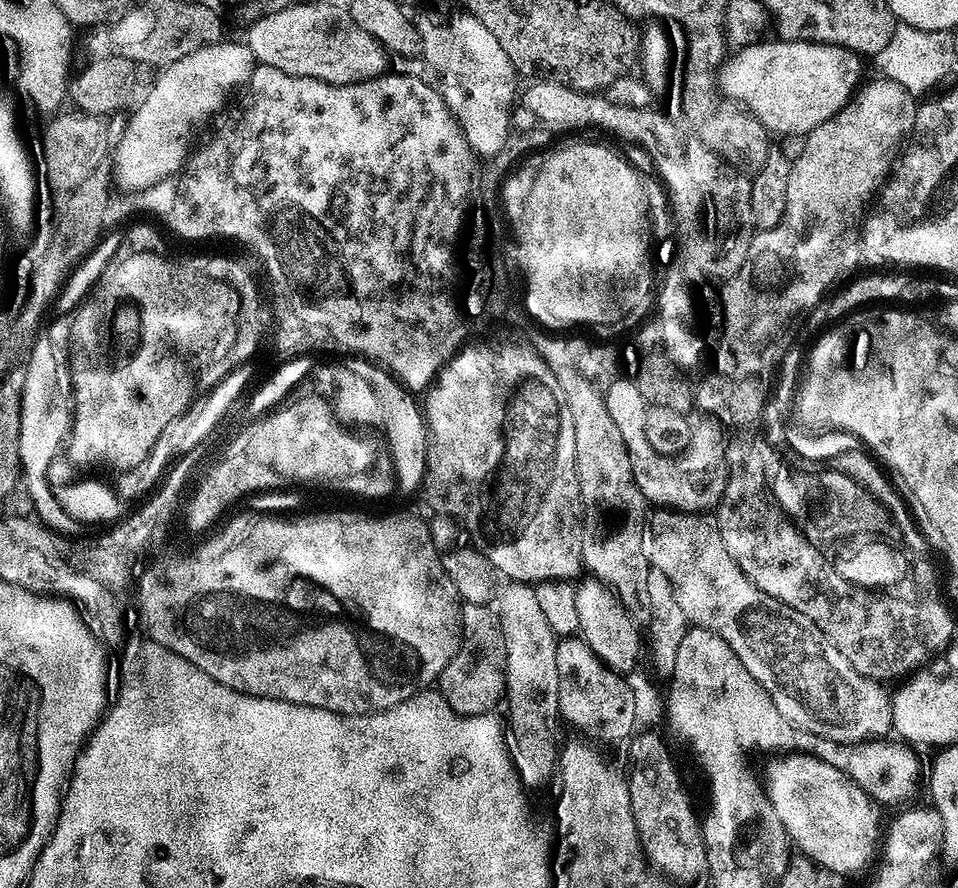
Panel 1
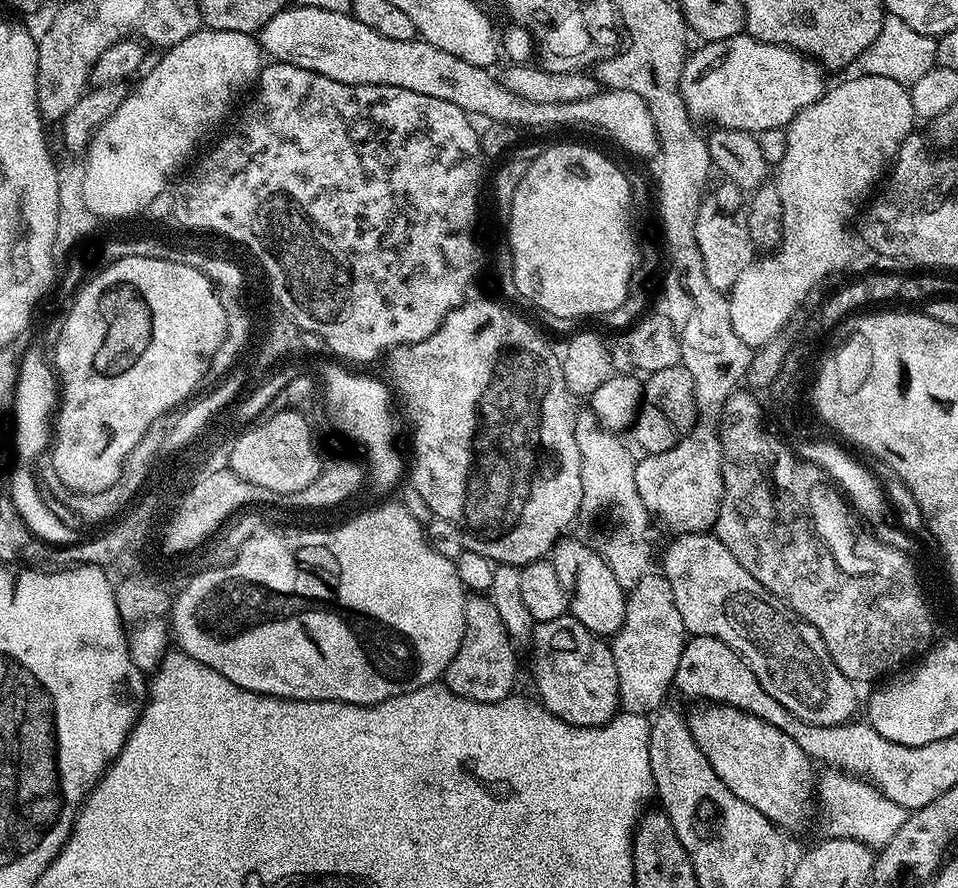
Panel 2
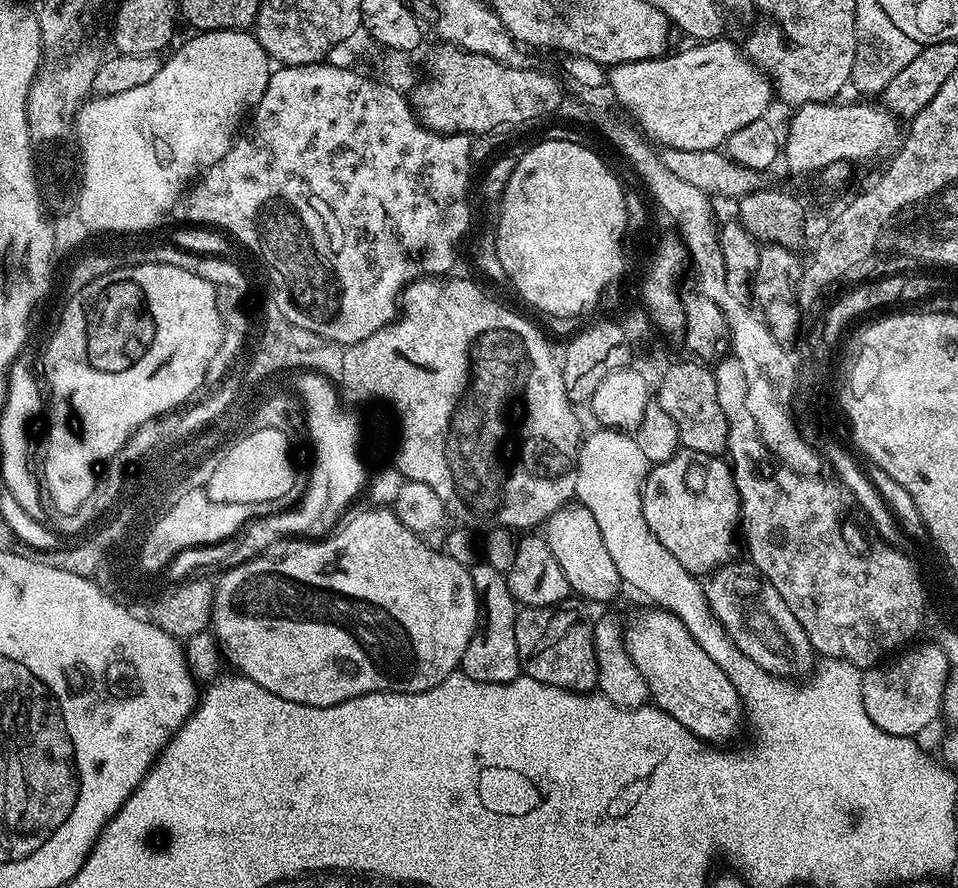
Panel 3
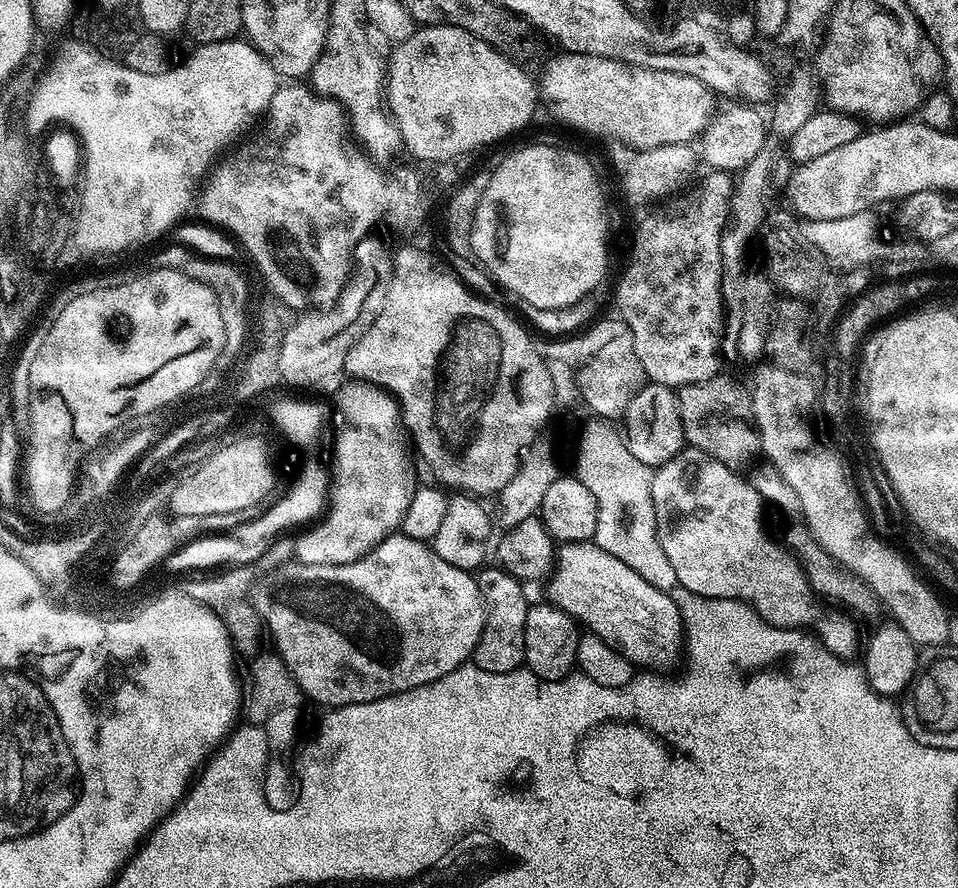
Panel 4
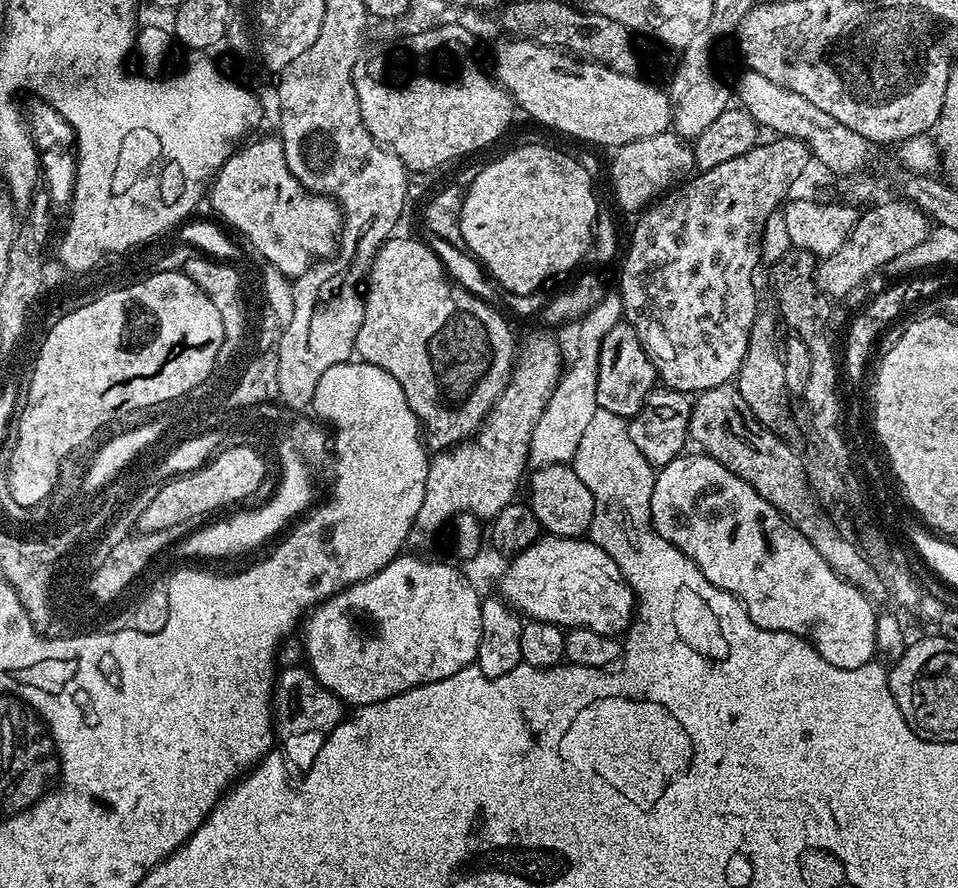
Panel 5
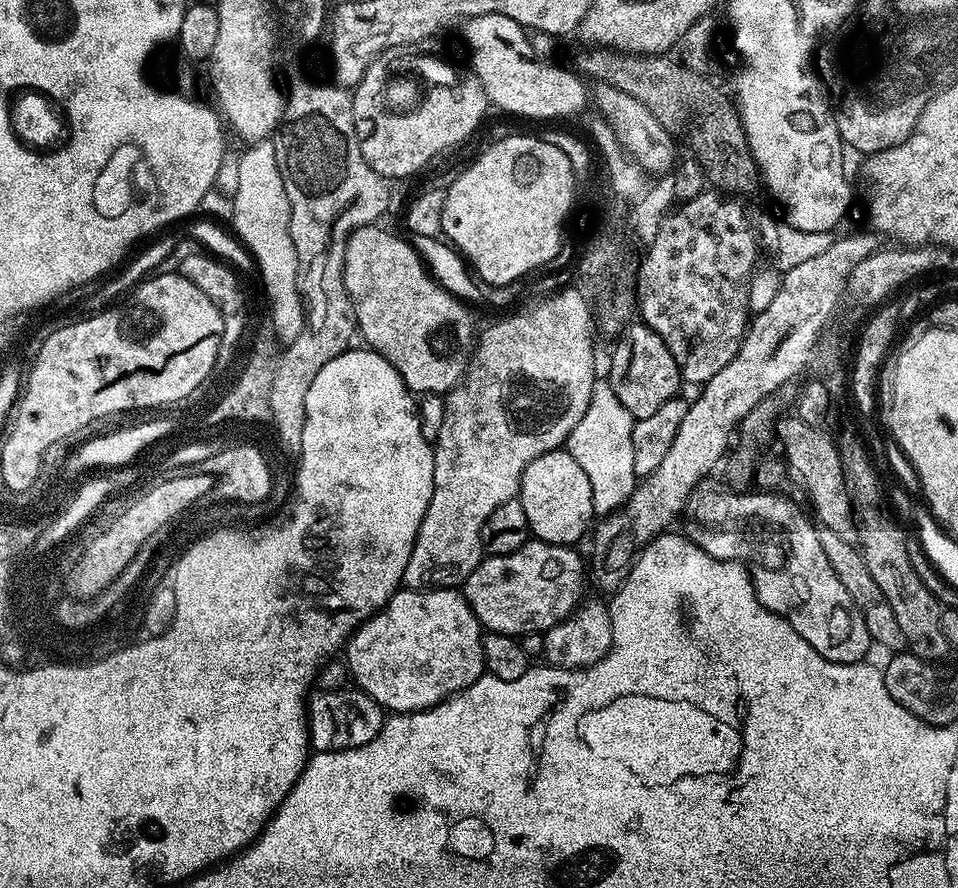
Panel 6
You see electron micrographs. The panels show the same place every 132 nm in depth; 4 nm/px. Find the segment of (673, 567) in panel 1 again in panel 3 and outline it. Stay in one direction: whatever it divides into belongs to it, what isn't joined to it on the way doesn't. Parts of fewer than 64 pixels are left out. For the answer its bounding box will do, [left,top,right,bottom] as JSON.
[707,563,814,678]

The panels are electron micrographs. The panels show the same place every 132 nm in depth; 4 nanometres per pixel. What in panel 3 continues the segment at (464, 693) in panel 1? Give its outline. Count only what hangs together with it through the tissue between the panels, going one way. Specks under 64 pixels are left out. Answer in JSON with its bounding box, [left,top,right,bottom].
[459,562,521,684]

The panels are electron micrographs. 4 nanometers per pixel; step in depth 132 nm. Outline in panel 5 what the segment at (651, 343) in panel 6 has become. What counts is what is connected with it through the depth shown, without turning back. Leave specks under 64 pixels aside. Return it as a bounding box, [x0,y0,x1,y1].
[597,322,656,419]

